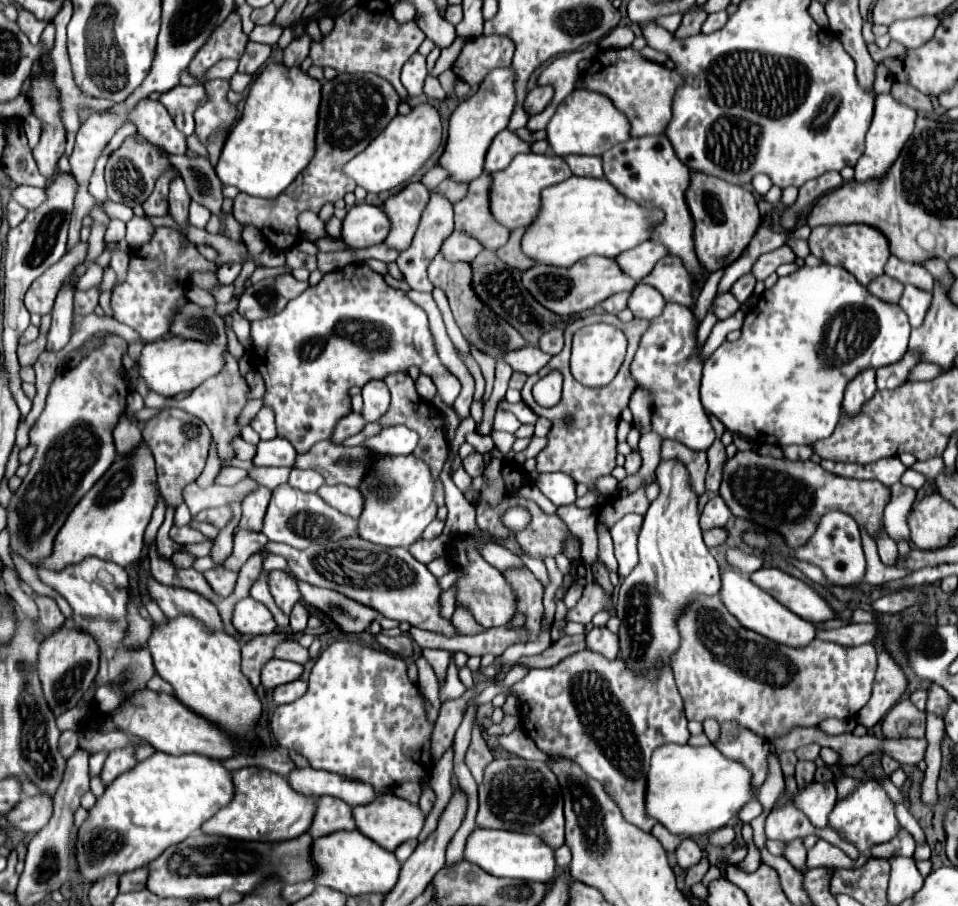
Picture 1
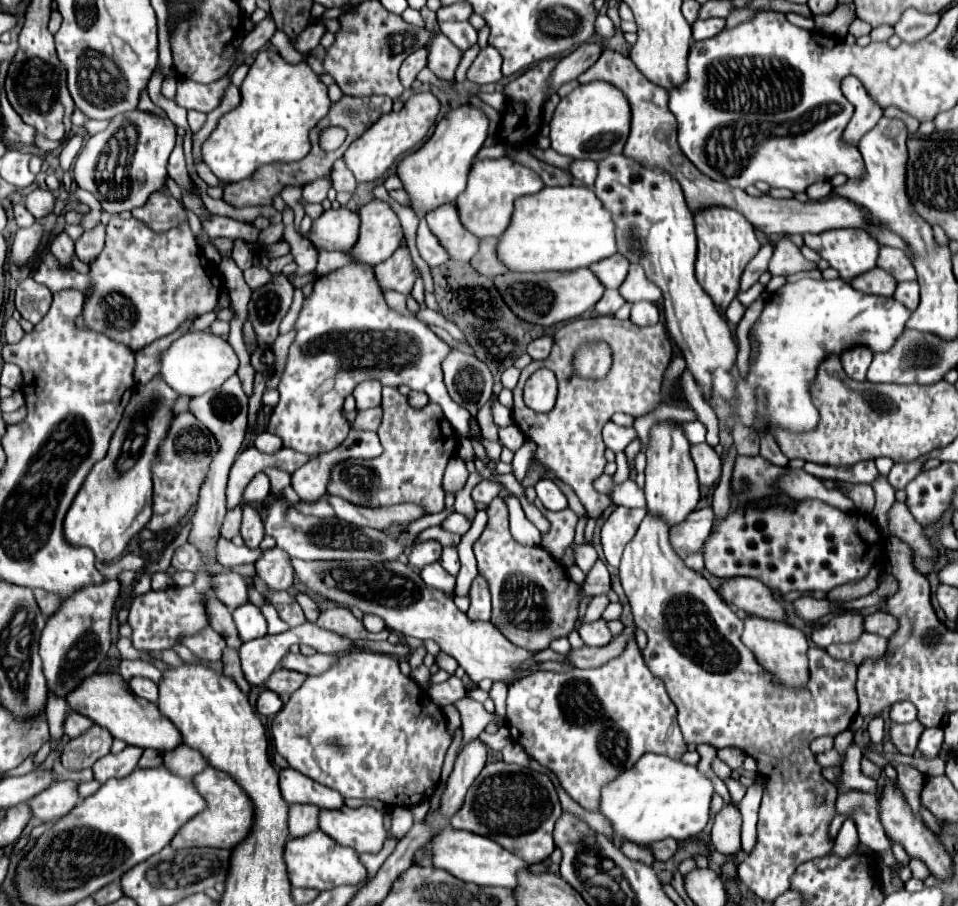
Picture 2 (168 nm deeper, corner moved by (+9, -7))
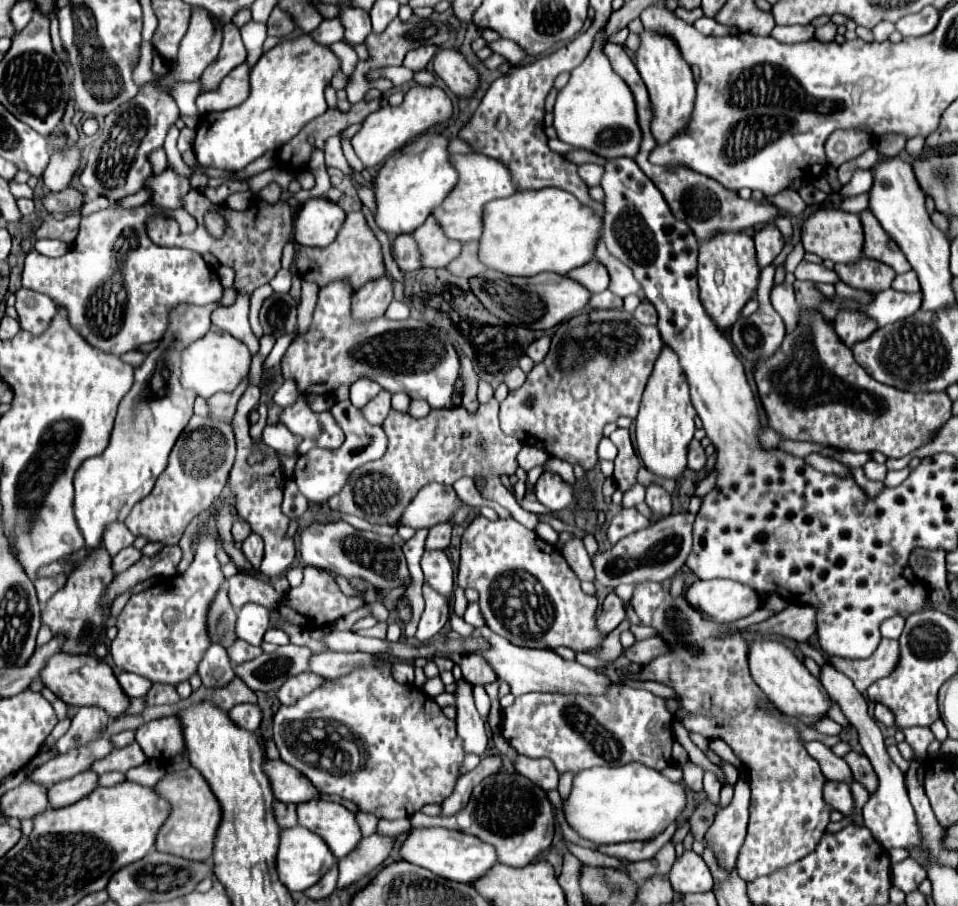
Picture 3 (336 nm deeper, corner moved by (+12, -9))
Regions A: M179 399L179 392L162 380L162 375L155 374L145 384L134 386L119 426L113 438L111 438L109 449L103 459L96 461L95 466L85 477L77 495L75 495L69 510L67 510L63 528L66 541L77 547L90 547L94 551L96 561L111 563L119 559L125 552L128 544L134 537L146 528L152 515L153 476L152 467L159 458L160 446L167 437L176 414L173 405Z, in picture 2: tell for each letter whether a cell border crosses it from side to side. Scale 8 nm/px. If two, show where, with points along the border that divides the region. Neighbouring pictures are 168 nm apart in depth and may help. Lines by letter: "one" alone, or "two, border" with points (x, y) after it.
A: one

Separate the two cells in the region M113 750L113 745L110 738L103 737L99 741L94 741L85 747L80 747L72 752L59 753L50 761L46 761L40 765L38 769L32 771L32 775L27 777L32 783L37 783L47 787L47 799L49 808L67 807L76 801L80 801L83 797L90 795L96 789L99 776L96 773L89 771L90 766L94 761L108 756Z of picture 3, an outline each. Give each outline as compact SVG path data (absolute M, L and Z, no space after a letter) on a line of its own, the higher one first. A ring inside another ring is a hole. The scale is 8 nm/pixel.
M103 737L99 741L94 741L72 752L64 754L57 752L53 759L40 765L38 769L34 769L27 780L44 787L50 787L59 781L65 781L65 779L88 771L94 761L108 756L112 750L113 745L110 738Z
M84 771L65 781L47 787L49 808L67 807L96 789L99 776L91 771Z

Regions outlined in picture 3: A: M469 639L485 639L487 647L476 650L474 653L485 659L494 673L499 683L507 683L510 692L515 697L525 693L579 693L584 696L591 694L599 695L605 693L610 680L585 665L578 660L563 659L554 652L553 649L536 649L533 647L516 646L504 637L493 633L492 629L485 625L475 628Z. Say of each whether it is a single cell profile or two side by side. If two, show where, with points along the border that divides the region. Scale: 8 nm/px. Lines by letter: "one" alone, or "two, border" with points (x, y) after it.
A: one

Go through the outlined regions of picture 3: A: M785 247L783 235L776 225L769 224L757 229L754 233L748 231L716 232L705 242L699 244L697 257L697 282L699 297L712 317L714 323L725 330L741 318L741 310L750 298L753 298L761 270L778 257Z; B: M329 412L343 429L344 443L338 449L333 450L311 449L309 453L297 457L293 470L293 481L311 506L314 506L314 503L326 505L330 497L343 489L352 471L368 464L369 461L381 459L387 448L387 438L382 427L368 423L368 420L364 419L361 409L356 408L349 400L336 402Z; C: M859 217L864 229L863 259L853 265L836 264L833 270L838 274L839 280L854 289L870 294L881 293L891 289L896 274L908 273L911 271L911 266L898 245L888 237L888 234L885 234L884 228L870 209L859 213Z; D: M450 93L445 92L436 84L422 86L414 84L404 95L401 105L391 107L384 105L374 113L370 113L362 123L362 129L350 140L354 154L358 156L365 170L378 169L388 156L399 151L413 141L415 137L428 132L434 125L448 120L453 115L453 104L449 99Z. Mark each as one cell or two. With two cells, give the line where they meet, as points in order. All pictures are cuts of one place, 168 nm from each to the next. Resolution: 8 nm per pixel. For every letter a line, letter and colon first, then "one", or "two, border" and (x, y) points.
A: two, border (752, 233), (756, 261), (760, 270)
B: one
C: two, border (863, 257), (879, 260), (890, 266), (897, 273)
D: one

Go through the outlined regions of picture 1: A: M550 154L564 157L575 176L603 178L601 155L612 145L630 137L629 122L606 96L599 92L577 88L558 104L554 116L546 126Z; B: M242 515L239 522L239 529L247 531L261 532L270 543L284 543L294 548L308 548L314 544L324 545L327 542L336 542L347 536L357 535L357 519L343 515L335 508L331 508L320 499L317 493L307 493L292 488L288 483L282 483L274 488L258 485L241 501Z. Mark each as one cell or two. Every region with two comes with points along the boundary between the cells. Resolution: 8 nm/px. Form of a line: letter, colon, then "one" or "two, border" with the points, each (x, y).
A: two, border (600, 156), (593, 154), (570, 154), (564, 158)
B: two, border (273, 491), (263, 516), (261, 530)

